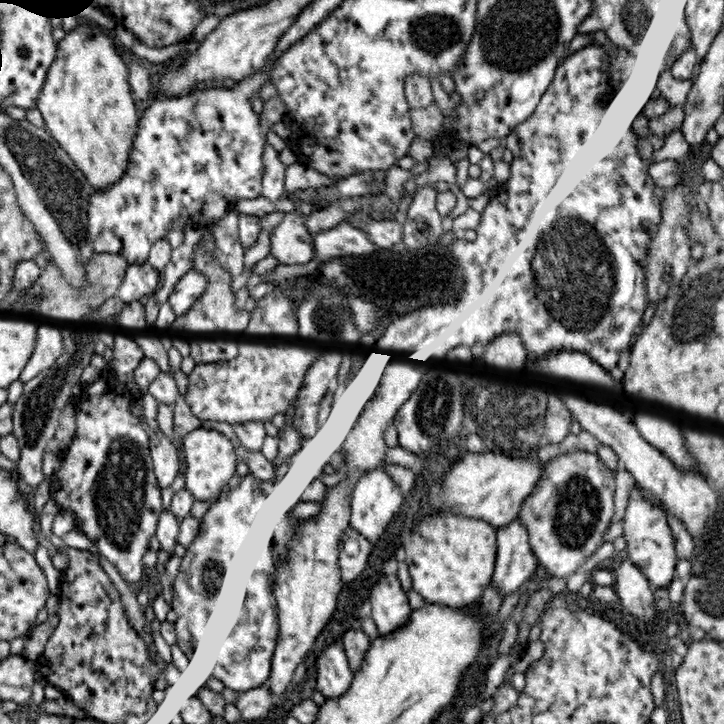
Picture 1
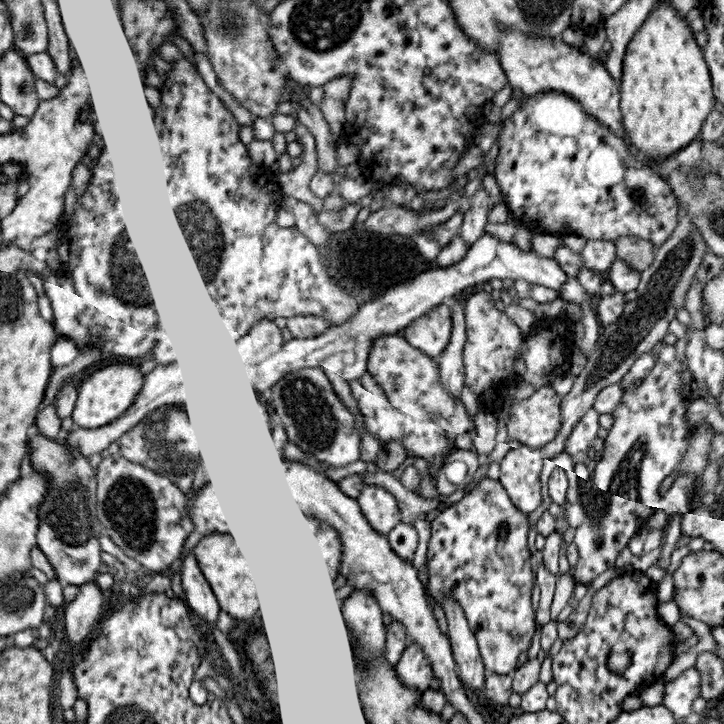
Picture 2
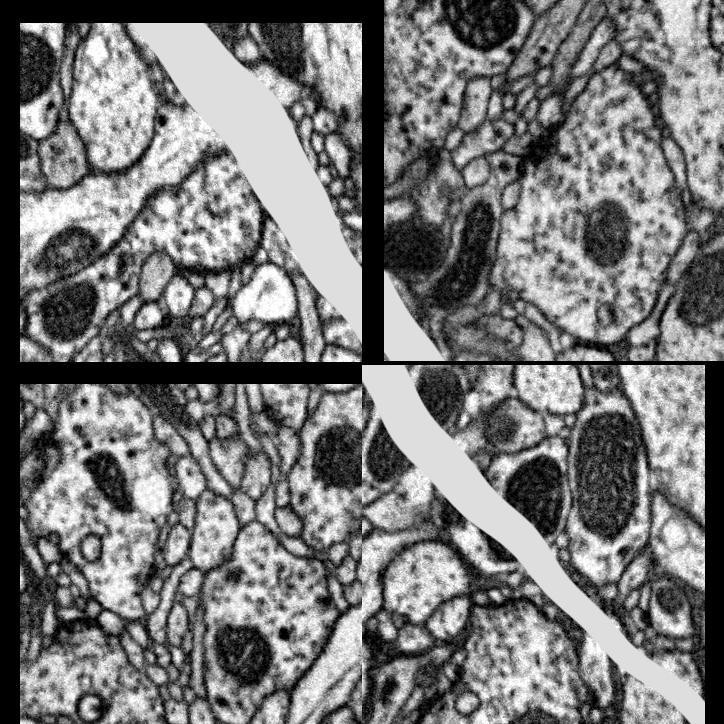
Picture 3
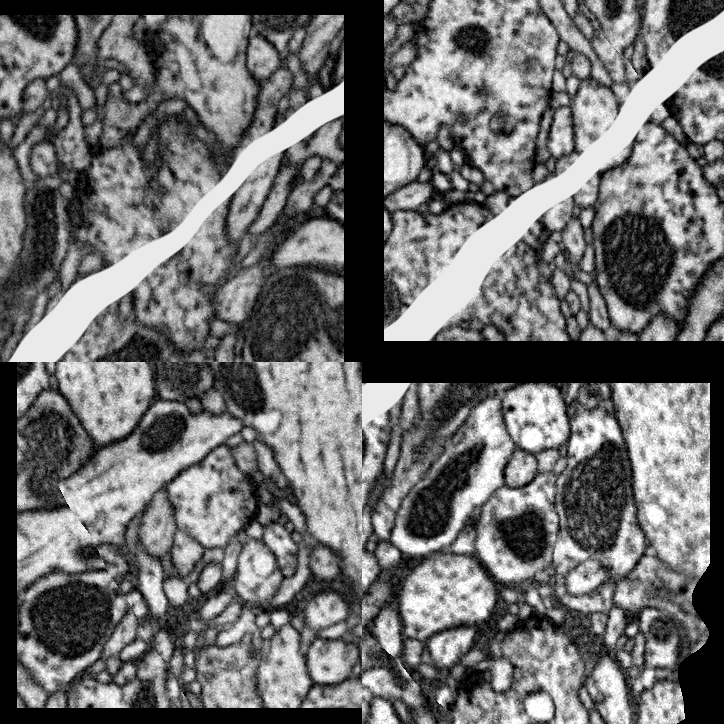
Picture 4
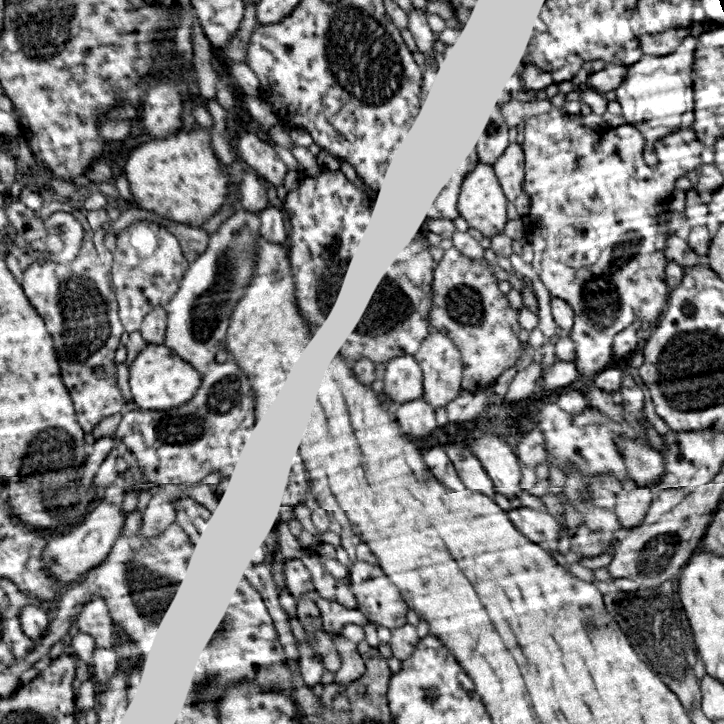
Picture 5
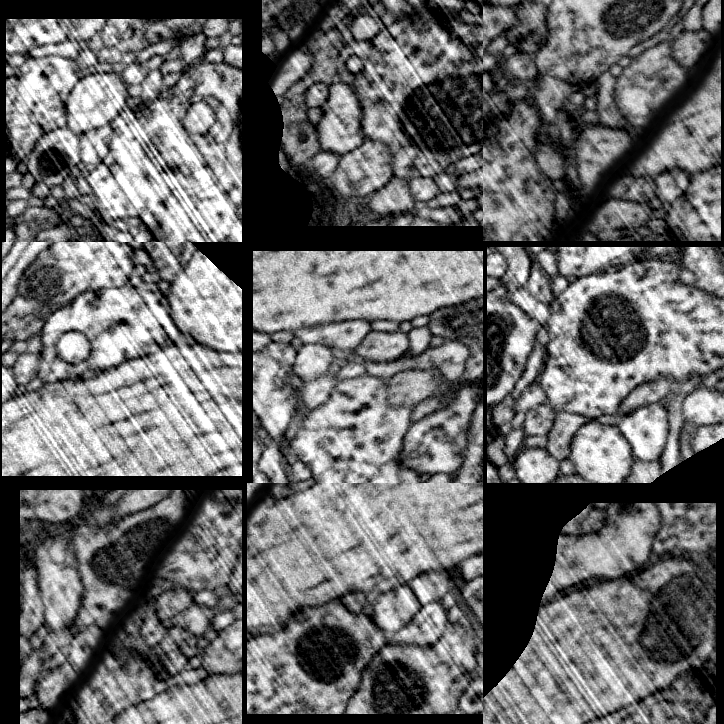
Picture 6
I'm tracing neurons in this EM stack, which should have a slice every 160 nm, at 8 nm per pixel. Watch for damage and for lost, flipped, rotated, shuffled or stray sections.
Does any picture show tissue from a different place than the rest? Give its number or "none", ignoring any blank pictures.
none

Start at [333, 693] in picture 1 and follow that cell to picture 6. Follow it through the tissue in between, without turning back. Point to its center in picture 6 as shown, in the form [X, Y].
[339, 132]

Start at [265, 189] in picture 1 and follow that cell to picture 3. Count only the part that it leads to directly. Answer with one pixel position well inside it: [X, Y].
[314, 343]

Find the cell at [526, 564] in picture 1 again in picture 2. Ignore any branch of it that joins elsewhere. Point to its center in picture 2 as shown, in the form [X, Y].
[199, 595]

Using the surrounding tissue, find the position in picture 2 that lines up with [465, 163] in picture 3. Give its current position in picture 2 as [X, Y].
[334, 175]

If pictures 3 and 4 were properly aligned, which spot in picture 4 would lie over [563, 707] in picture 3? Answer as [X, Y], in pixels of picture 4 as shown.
[576, 720]

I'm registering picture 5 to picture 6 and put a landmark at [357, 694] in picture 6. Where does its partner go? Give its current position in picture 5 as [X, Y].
[437, 288]

